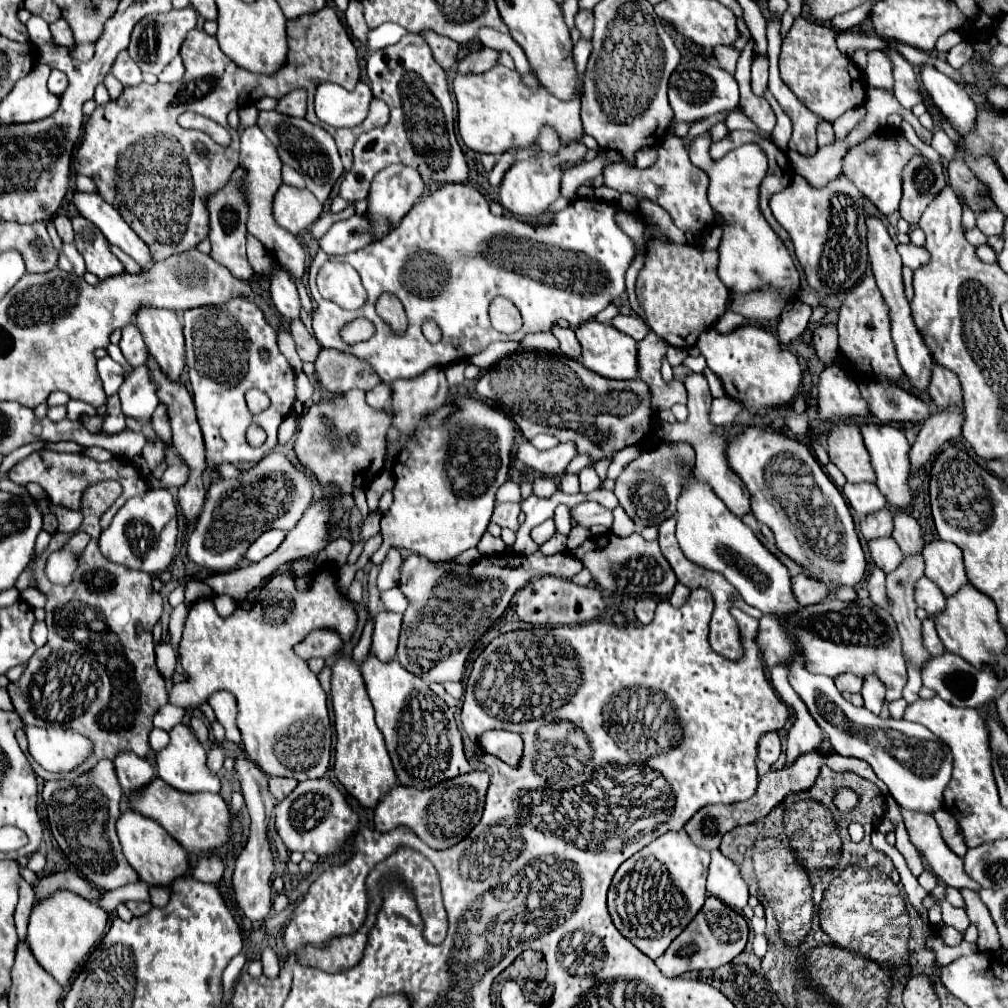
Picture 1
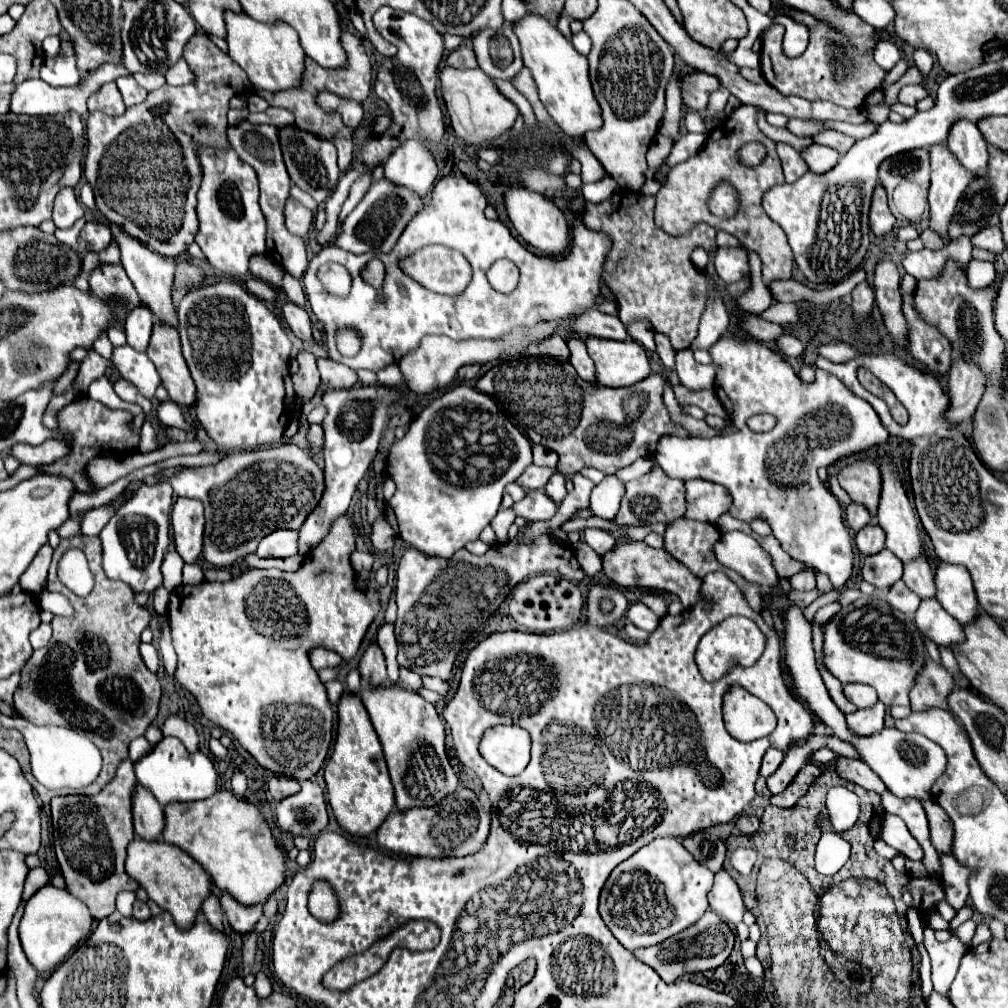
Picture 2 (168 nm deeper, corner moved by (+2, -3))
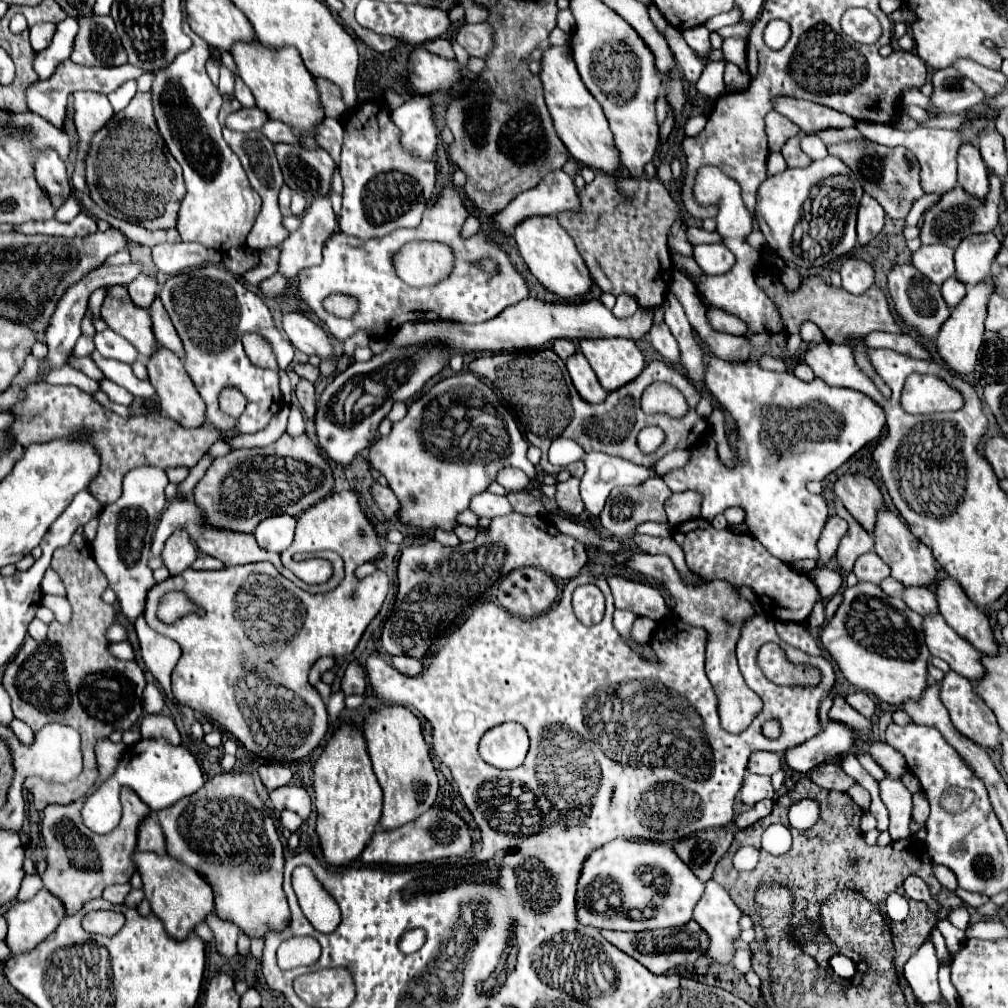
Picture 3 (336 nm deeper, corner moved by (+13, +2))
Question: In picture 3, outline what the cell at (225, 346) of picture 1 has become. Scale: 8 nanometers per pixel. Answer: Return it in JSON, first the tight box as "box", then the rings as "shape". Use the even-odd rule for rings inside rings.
{"box":[159,265,295,433],"shape":[[[217,265],[197,267],[189,273],[169,277],[159,297],[185,345],[185,369],[193,379],[201,399],[207,403],[207,419],[221,431],[229,431],[235,427],[239,429],[239,433],[261,431],[283,403],[279,373],[273,369],[255,367],[243,351],[241,335],[247,331],[255,331],[267,337],[273,345],[278,366],[283,370],[293,361],[295,351],[289,339],[277,331],[271,311],[263,303],[263,299],[257,293],[249,291],[243,283],[239,283],[239,279],[231,271],[225,271],[225,267]],[[225,385],[239,387],[249,401],[239,419],[233,419],[219,409],[217,395]]]}

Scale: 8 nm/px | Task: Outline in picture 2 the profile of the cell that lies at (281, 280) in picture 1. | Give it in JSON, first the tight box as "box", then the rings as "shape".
{"box":[282,302,312,340],"shape":[[[286,302],[282,306],[282,316],[288,324],[288,328],[300,338],[300,340],[310,340],[312,330],[310,330],[310,316],[302,306],[296,306],[292,302]]]}

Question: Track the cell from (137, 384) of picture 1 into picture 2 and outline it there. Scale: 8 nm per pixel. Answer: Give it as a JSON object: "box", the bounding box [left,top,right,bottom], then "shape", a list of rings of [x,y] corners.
{"box":[112,346,160,400],"shape":[[[120,346],[114,348],[112,354],[112,364],[114,368],[122,374],[124,380],[136,386],[136,390],[152,400],[156,388],[160,386],[160,376],[152,364],[152,360],[144,352],[136,352],[130,346]]]}

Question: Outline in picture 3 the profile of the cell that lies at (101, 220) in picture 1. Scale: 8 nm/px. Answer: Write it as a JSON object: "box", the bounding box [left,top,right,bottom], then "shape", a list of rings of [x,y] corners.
{"box":[151,299,185,359],"shape":[[[155,299],[151,307],[153,307],[153,327],[155,327],[153,331],[157,335],[157,341],[163,347],[167,347],[169,351],[173,351],[179,359],[183,359],[185,357],[183,343],[181,343],[181,339],[179,339],[179,335],[177,335],[177,331],[173,327],[173,323],[171,323],[171,319],[169,319],[163,303],[159,299]]]}

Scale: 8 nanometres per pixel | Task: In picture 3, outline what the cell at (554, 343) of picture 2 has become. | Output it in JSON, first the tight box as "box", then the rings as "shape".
{"box":[553,339,579,361],"shape":[[[557,339],[555,345],[553,345],[553,351],[555,351],[563,361],[567,361],[571,355],[575,355],[575,353],[579,351],[579,347],[577,347],[575,341],[569,341],[569,339]]]}

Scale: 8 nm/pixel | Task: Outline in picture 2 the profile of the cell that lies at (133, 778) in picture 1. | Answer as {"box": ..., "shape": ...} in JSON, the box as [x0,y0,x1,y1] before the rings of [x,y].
{"box":[132,784,164,840],"shape":[[[142,784],[134,786],[132,792],[132,820],[136,836],[144,840],[156,840],[164,828],[164,812],[158,800]]]}

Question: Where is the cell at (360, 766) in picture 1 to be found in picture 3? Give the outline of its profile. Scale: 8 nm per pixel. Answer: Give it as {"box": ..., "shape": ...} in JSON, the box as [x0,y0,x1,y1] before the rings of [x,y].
{"box":[315,723,383,867],"shape":[[[345,723],[335,731],[315,765],[315,835],[319,839],[319,847],[327,865],[347,867],[359,859],[375,835],[381,817],[381,803],[383,795],[369,763],[365,739],[361,731],[357,731],[351,723]]]}

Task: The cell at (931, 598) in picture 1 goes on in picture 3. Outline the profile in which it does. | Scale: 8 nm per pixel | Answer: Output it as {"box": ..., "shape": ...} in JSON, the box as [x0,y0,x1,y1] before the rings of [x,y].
{"box":[923,615,985,681],"shape":[[[929,615],[923,621],[925,629],[925,643],[931,651],[931,655],[941,657],[949,663],[953,671],[959,675],[977,681],[985,677],[985,667],[981,663],[981,653],[965,639],[961,639],[947,623],[941,619],[941,615]]]}

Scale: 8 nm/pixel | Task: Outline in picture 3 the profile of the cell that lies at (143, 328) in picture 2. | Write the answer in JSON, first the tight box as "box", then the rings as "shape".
{"box":[127,273,159,307],"shape":[[[141,273],[133,283],[127,285],[129,295],[135,303],[139,303],[141,307],[147,307],[149,303],[155,301],[155,295],[159,295],[159,283],[155,277]]]}

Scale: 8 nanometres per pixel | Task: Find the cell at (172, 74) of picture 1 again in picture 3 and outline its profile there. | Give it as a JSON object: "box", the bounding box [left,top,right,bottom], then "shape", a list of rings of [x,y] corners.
{"box":[151,21,259,251],"shape":[[[183,21],[183,31],[193,39],[193,47],[179,53],[171,65],[161,69],[161,73],[155,73],[153,85],[151,85],[151,101],[153,101],[153,113],[157,129],[169,149],[169,153],[177,159],[177,163],[183,167],[187,195],[181,203],[179,215],[177,215],[177,231],[183,241],[197,241],[209,249],[215,251],[229,251],[231,247],[245,245],[245,237],[253,227],[253,219],[259,215],[259,195],[251,193],[249,179],[245,175],[245,169],[241,167],[239,157],[233,153],[233,149],[225,143],[221,133],[221,123],[217,119],[217,113],[221,109],[223,97],[219,87],[213,85],[205,71],[205,61],[209,57],[209,45],[201,41],[189,27],[187,21]]]}

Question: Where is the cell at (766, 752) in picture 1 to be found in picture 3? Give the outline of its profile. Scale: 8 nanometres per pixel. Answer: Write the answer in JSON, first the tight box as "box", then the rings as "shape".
{"box":[747,751,781,777],"shape":[[[757,751],[751,755],[749,759],[749,767],[747,767],[751,773],[757,773],[757,775],[765,775],[765,777],[771,777],[775,775],[779,769],[781,769],[781,757],[777,753],[769,753],[769,751]]]}

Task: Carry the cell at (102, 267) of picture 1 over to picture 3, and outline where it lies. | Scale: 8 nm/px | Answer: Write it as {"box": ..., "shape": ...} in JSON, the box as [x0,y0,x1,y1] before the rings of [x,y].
{"box":[101,285,159,357],"shape":[[[113,285],[101,305],[101,317],[119,335],[123,335],[143,357],[151,357],[159,343],[153,335],[149,309],[137,307],[125,285]]]}

